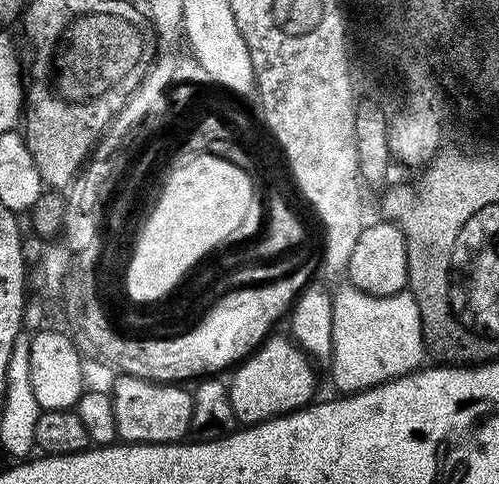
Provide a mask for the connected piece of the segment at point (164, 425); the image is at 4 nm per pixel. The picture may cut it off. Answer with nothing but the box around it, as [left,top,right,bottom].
[111,374,193,446]

